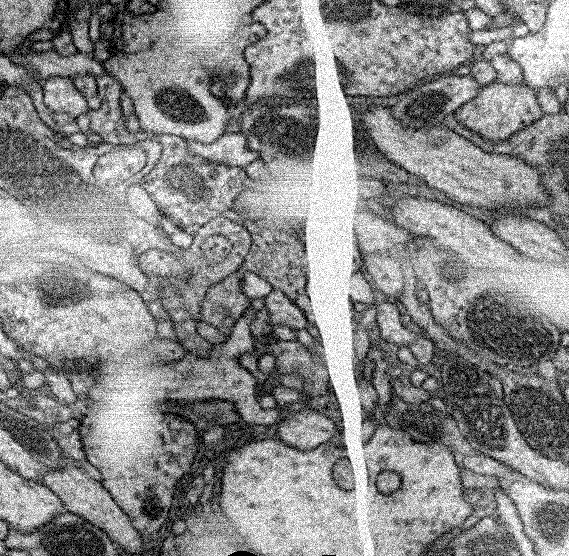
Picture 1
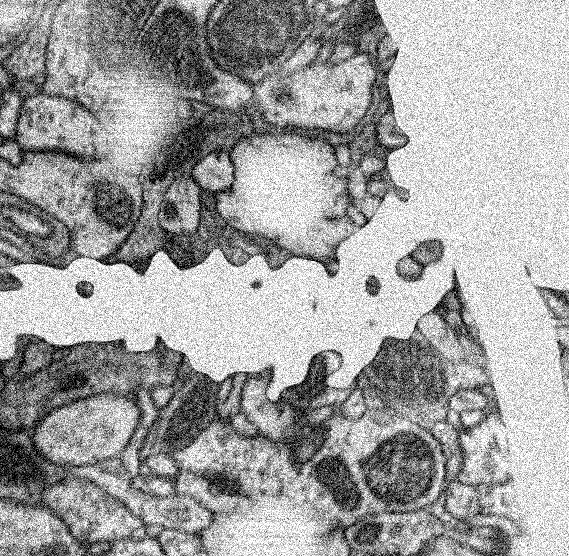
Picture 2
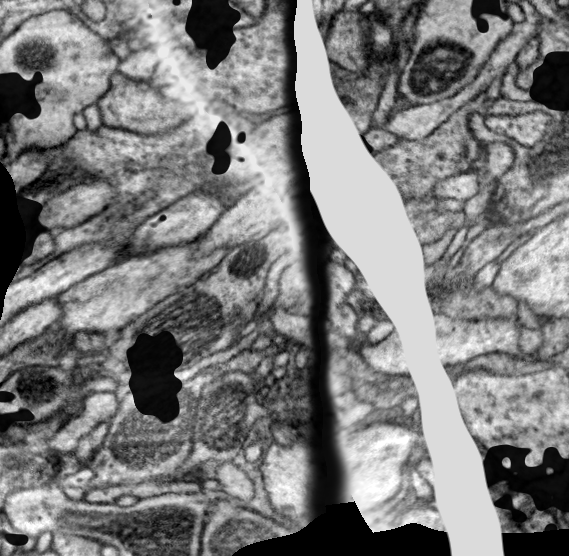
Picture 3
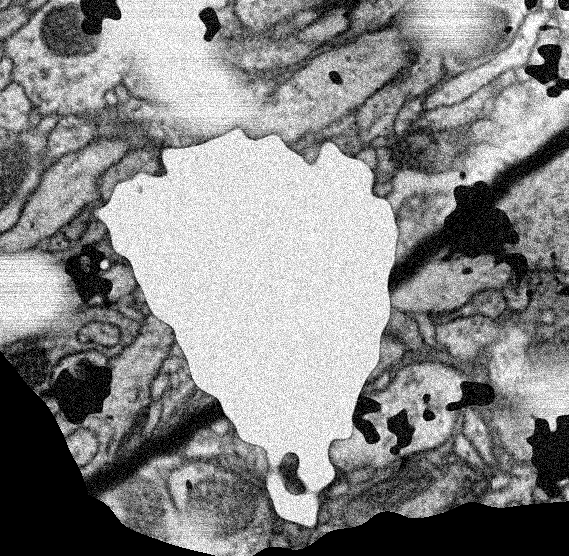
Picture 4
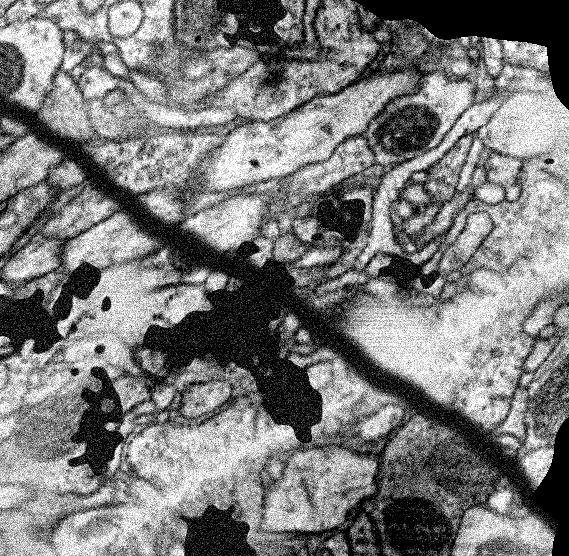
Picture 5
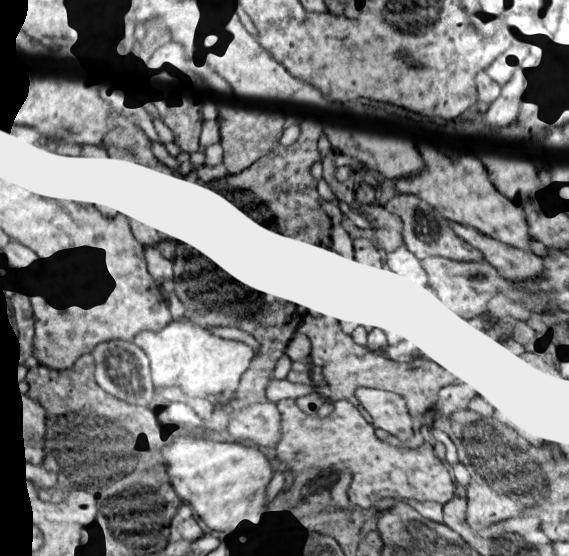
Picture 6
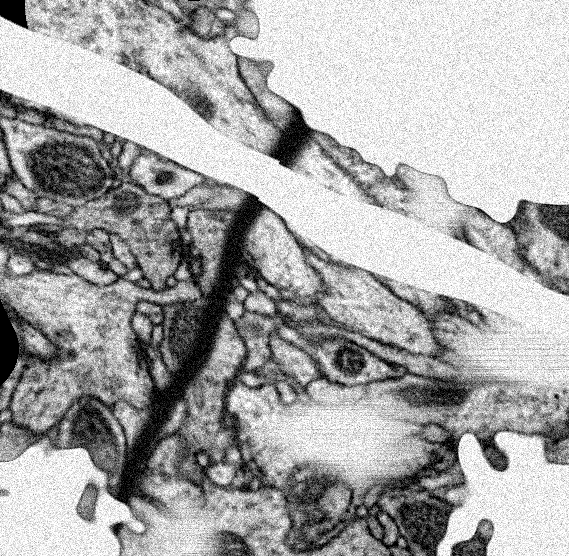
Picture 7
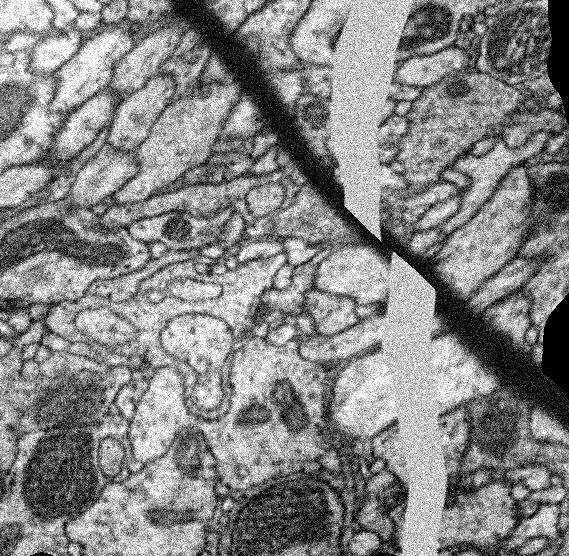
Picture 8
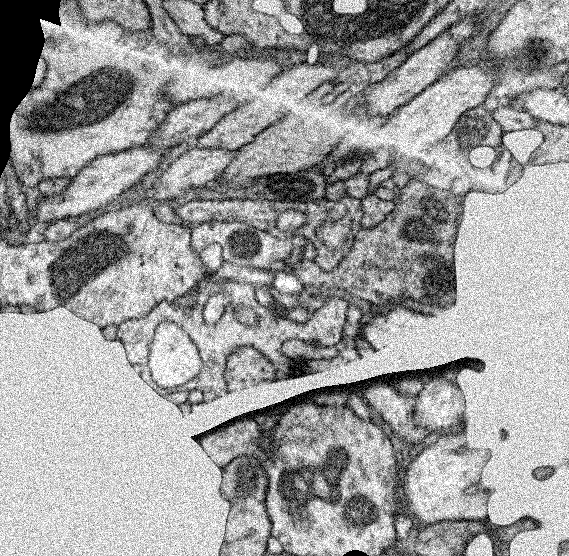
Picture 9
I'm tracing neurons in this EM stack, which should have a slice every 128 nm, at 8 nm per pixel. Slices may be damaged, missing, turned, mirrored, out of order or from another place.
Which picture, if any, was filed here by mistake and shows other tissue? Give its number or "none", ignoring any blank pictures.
2

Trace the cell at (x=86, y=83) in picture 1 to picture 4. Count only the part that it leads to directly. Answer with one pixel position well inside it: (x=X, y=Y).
(x=547, y=39)

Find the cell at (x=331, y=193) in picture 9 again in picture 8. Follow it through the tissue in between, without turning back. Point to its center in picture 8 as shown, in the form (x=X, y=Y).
(x=265, y=165)

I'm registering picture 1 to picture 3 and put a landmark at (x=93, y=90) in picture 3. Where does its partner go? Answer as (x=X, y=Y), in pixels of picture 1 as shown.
(x=548, y=73)

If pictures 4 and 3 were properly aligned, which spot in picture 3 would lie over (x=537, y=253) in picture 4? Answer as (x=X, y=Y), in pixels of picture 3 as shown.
(x=560, y=298)

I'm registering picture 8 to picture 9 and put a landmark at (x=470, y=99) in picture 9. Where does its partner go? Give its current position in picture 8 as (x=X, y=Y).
(x=309, y=80)

